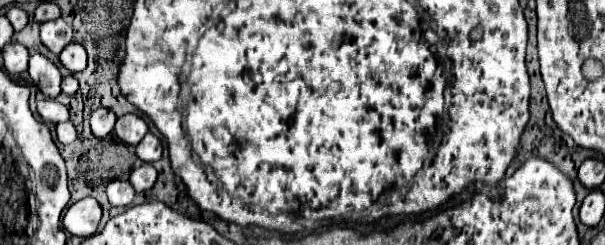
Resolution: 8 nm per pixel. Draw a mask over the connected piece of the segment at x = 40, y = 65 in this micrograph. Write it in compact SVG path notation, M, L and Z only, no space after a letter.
M34 54L30 56L30 68L28 74L32 78L32 82L38 86L38 90L46 96L46 98L56 98L60 94L60 82L62 82L62 74L56 68L56 64L52 60L48 60L42 54Z

